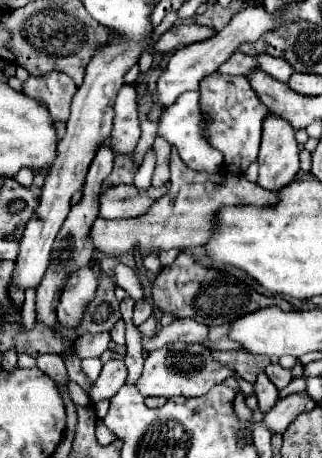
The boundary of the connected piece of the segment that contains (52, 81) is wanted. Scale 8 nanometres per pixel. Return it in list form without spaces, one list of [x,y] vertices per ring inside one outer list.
[[[51,71],[43,77],[29,77],[25,83],[25,93],[49,107],[49,115],[53,117],[55,125],[69,119],[69,105],[75,91],[77,87],[73,85],[71,77],[59,71]]]

